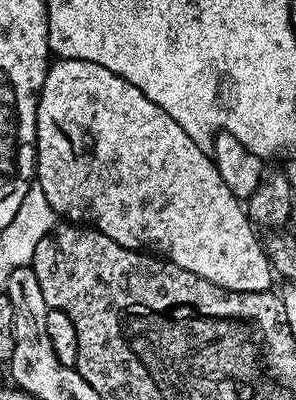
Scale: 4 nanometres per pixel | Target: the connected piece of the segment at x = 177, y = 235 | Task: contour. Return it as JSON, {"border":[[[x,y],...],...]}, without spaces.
{"border":[[[55,58],[46,68],[42,92],[38,94],[38,108],[36,109],[36,133],[38,145],[36,148],[36,181],[44,189],[48,204],[52,205],[58,217],[66,221],[73,221],[78,225],[89,225],[95,231],[104,233],[116,241],[116,245],[128,248],[129,251],[157,252],[169,262],[180,265],[180,269],[188,269],[188,273],[196,273],[204,281],[212,281],[229,291],[243,291],[256,293],[257,291],[271,290],[276,276],[274,268],[270,266],[270,259],[266,256],[263,240],[258,239],[255,224],[251,223],[250,216],[240,200],[234,196],[232,189],[224,185],[220,173],[216,169],[213,158],[156,105],[156,101],[148,101],[132,81],[124,81],[112,69],[104,69],[104,65],[96,65],[96,61],[80,61],[79,59]]]}

